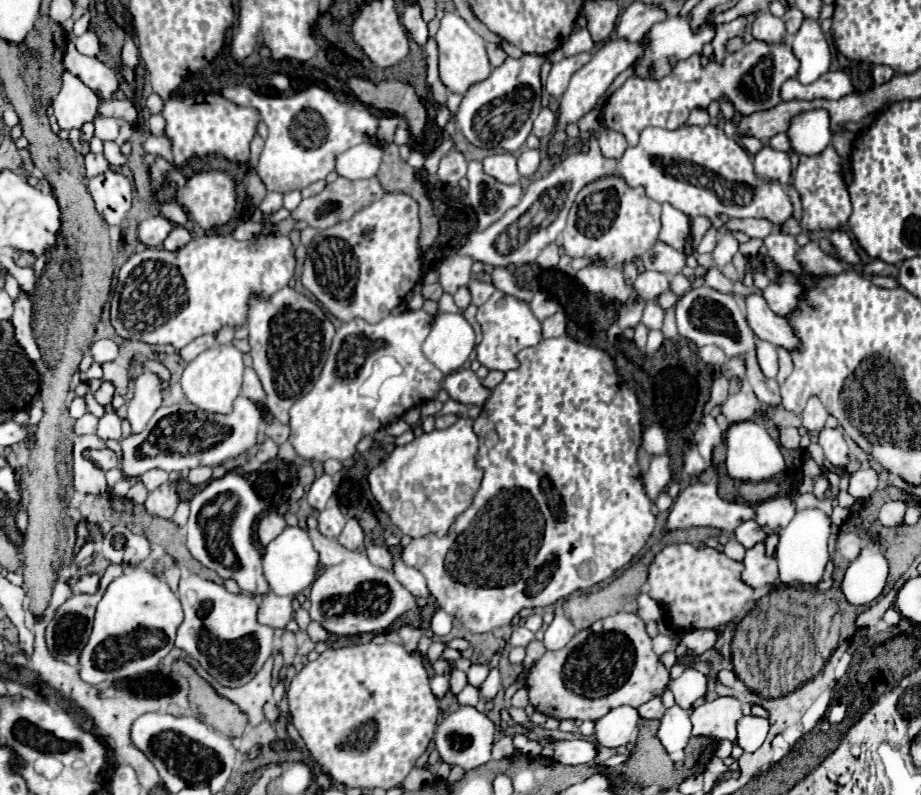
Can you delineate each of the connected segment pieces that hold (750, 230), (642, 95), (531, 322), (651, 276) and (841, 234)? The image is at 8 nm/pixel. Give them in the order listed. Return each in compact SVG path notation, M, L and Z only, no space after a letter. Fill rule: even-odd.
M728 219L726 221L726 229L728 229L728 223L732 223L730 225L732 231L742 231L748 237L764 239L772 231L772 225L766 219L758 219L758 221L756 219Z
M752 39L742 51L726 55L724 63L718 65L710 61L702 67L700 57L692 55L686 61L680 61L670 75L660 81L628 77L628 81L616 89L608 103L602 109L602 119L608 129L622 133L628 139L628 145L638 143L638 135L646 127L664 127L678 129L686 123L694 107L708 107L710 101L728 97L734 103L734 109L742 115L762 111L780 103L780 85L798 75L800 61L796 59L788 43L766 43ZM612 109L612 111L610 111Z
M494 291L492 297L478 307L476 319L482 327L482 343L476 347L476 359L490 371L506 373L510 369L516 369L520 365L516 357L518 351L538 345L542 341L542 321L534 317L530 305L502 291Z
M644 271L636 277L634 289L640 297L656 297L658 293L668 291L668 275L660 271Z
M836 229L836 231L830 231L828 235L828 241L832 243L832 247L840 253L840 257L846 261L846 263L860 263L854 247L852 247L852 241L850 237L846 235L846 231L842 229Z

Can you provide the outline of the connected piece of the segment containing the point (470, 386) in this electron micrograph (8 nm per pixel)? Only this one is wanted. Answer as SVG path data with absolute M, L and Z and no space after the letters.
M460 369L454 371L452 375L446 377L444 383L446 391L450 393L452 399L466 403L466 405L484 405L484 401L488 399L490 391L486 387L482 387L480 379L476 377L476 373L472 369Z

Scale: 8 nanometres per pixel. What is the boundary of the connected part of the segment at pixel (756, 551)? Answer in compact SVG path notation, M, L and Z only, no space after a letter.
M758 543L746 551L742 581L750 587L766 587L778 579L778 565L774 557L766 557L764 545Z

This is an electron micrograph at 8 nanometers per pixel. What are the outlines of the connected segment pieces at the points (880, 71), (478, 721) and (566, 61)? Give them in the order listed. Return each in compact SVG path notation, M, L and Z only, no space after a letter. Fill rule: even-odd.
M876 65L874 71L872 71L872 77L874 77L876 85L884 85L884 83L888 83L894 77L894 71L888 65Z
M464 705L438 723L436 735L434 735L434 747L438 749L440 759L444 763L448 763L452 767L460 765L464 771L470 771L492 759L494 733L496 733L496 725L492 723L492 719L486 713L480 713L476 707Z
M578 53L574 57L564 57L562 61L552 63L552 69L550 69L550 75L548 75L548 81L546 81L546 91L552 97L562 97L562 93L568 87L568 79L580 67L584 67L584 63L588 63L588 59L590 59L590 53Z

